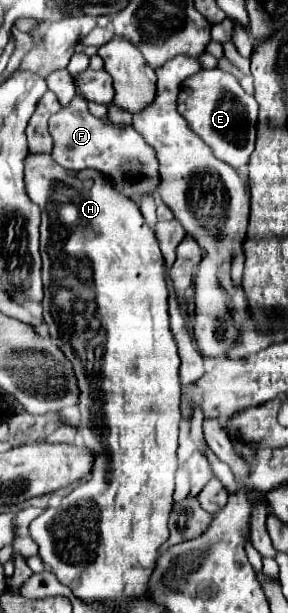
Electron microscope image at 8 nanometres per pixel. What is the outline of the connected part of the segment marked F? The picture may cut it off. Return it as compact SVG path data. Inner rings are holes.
M78 96L70 102L68 108L62 108L50 118L50 134L54 138L52 156L60 166L68 170L100 170L112 176L116 188L132 200L138 200L142 192L154 192L158 186L158 162L154 150L144 142L144 138L134 132L132 126L120 128L110 120L94 118L86 108L86 100Z

